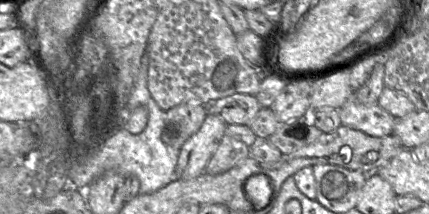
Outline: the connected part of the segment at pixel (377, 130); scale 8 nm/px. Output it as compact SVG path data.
M354 95L338 110L343 126L359 130L372 137L384 137L393 134L396 118L378 103L366 106Z

